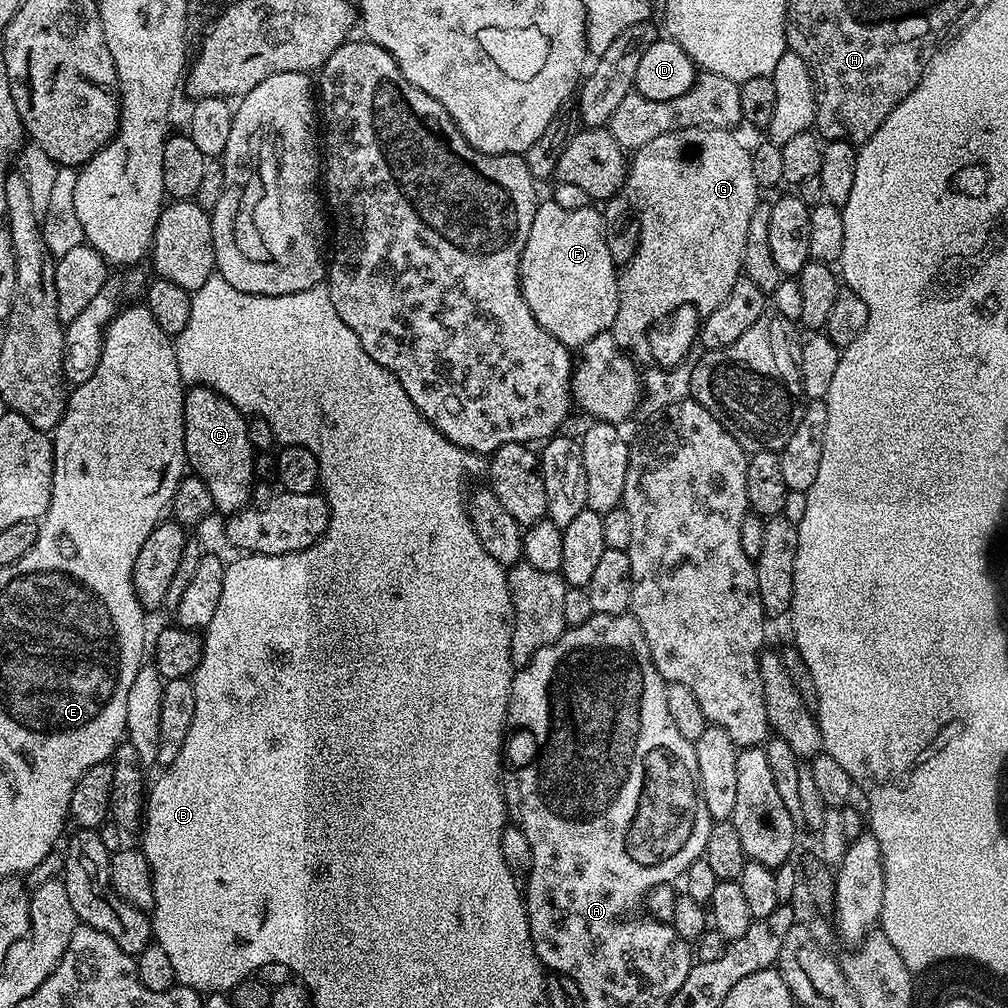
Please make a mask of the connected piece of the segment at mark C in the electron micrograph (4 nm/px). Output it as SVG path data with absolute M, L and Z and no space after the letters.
M206 384L189 387L184 393L184 458L187 467L206 482L217 513L231 514L249 507L256 470L248 420L245 413Z

